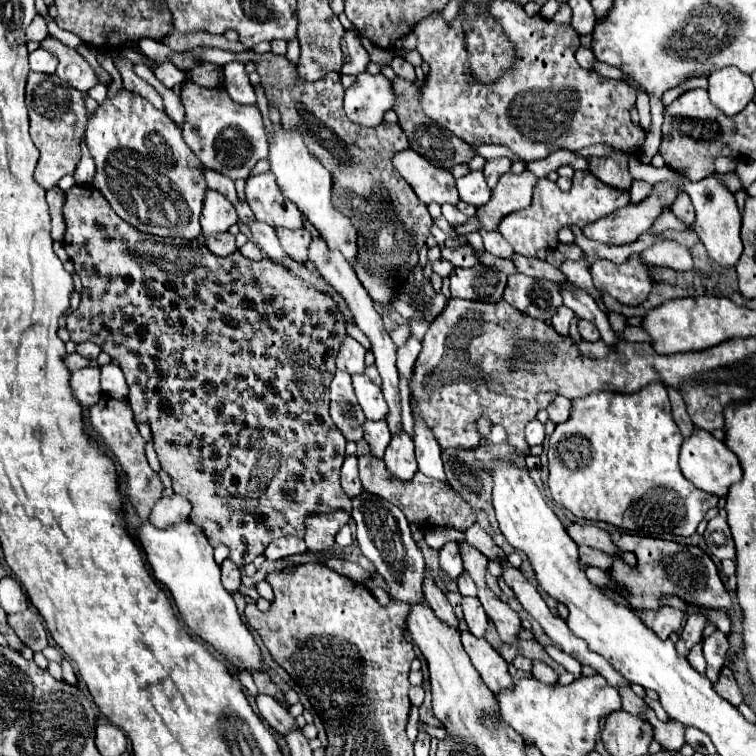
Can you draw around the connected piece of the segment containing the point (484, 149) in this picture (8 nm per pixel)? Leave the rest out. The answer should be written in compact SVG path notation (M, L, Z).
M478 146L478 148L474 148L474 150L476 150L476 154L478 154L478 156L482 156L482 158L508 156L512 162L516 162L516 156L512 156L512 152L510 152L510 150L506 150L506 148L502 148L502 146Z

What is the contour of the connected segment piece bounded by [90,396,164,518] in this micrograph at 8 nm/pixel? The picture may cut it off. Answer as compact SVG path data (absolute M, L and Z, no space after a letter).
M102 396L100 402L90 406L90 426L100 436L106 450L114 456L114 460L120 464L120 468L126 476L126 484L124 484L126 500L134 506L134 510L140 518L148 518L152 512L152 506L162 498L164 486L162 486L158 472L154 472L146 460L146 450L144 450L146 442L134 424L132 408L128 406L126 400L114 400L110 396Z

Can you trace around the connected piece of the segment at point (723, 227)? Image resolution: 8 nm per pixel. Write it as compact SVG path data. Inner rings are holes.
M636 156L630 158L630 172L634 178L638 180L646 180L650 184L658 184L658 182L672 182L674 186L680 186L694 202L694 210L696 210L696 222L694 222L694 230L698 232L702 244L708 250L708 256L722 268L734 268L738 264L738 258L742 256L742 240L740 240L740 224L742 224L742 216L738 212L736 200L732 196L732 192L722 186L714 176L708 176L700 182L692 182L680 174L676 174L670 168L654 168L652 164L642 164Z

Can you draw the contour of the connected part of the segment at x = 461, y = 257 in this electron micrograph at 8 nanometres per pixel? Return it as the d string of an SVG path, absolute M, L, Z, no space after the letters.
M464 244L464 246L456 248L456 250L444 248L442 250L442 258L450 260L454 266L462 266L462 268L470 268L470 266L474 266L478 262L476 256L472 254L472 248L468 244Z

